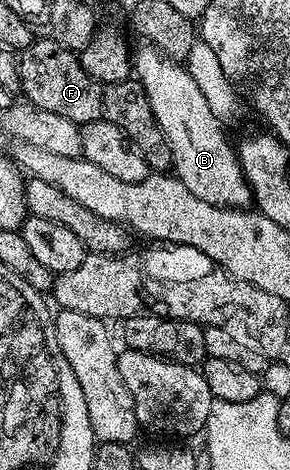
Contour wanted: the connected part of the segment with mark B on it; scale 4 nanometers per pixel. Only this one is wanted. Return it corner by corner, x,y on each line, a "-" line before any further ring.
142,44
139,47
139,50
135,49
132,54
132,70
137,82
142,85
148,96
148,104
152,108
154,119
157,120
164,140
172,152
173,173
184,184
184,188
192,192
192,196
197,196
200,200
208,200
208,204
227,208
249,207
252,202
250,185
246,183
235,143
233,141
230,143
226,139
226,134
222,131
223,123
212,112
212,108
208,108
208,100
204,100
204,92
200,92
200,84
192,80
190,71
181,61
161,54
155,46

